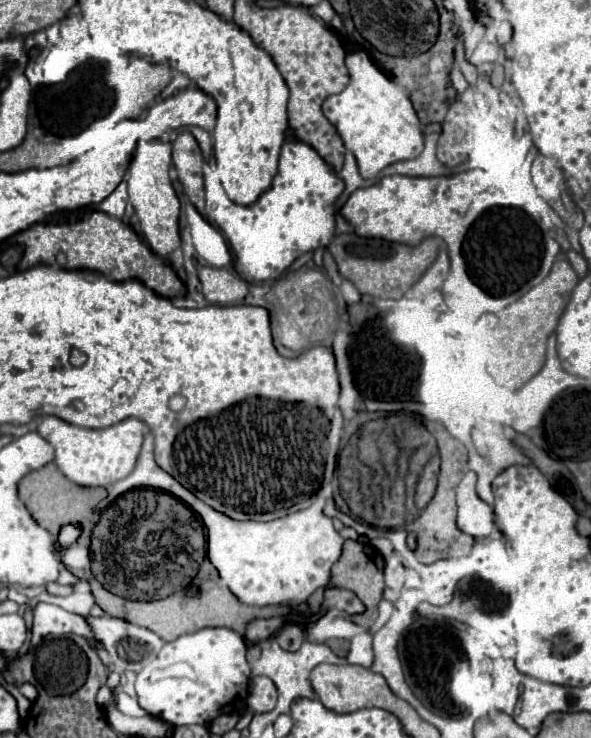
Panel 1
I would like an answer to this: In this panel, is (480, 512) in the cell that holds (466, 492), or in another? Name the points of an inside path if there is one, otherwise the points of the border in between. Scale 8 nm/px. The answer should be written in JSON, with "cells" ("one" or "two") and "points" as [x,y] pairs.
{"cells":"one","points":[[475,502]]}

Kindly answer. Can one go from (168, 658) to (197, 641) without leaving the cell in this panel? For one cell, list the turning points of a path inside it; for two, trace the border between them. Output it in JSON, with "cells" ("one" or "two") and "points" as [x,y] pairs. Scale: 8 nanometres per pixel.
{"cells":"one","points":[[182,652]]}

